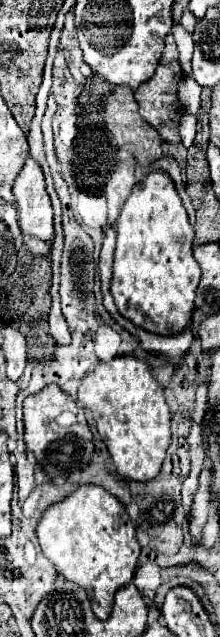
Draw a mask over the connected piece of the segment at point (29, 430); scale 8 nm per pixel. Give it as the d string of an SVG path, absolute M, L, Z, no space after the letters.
M51 383L39 393L27 397L23 401L23 417L27 453L41 465L41 469L53 483L65 481L71 473L89 467L91 457L95 453L95 445L85 411L75 403L75 399L61 391L59 385Z

